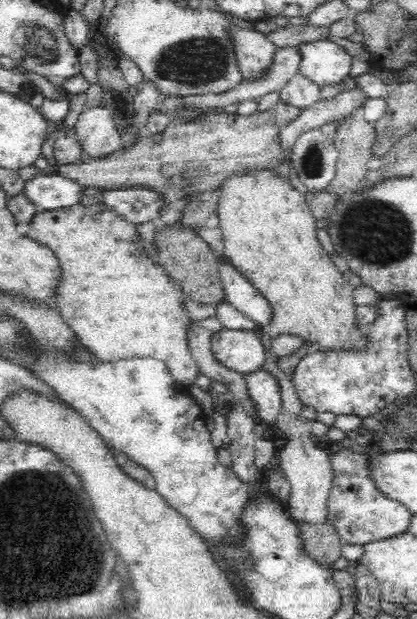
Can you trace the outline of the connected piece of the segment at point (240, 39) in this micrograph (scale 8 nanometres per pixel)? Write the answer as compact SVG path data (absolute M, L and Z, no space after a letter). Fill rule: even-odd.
M229 26L229 35L235 43L235 55L245 82L257 82L269 74L273 66L273 56L278 49L267 35L256 30Z

